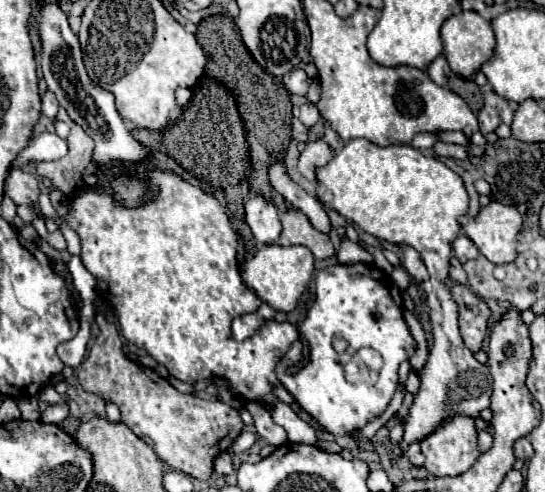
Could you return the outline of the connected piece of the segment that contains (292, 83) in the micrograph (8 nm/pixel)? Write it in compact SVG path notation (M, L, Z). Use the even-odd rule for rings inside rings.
M297 68L297 70L293 70L293 72L289 74L289 80L287 80L285 88L287 88L291 94L305 96L307 90L309 90L309 84L311 84L311 80L309 80L309 76L305 74L305 70Z

